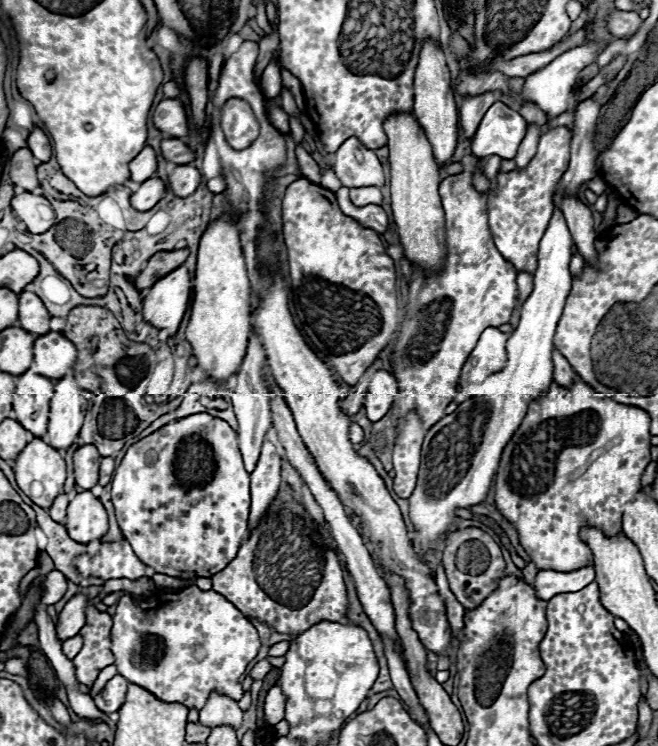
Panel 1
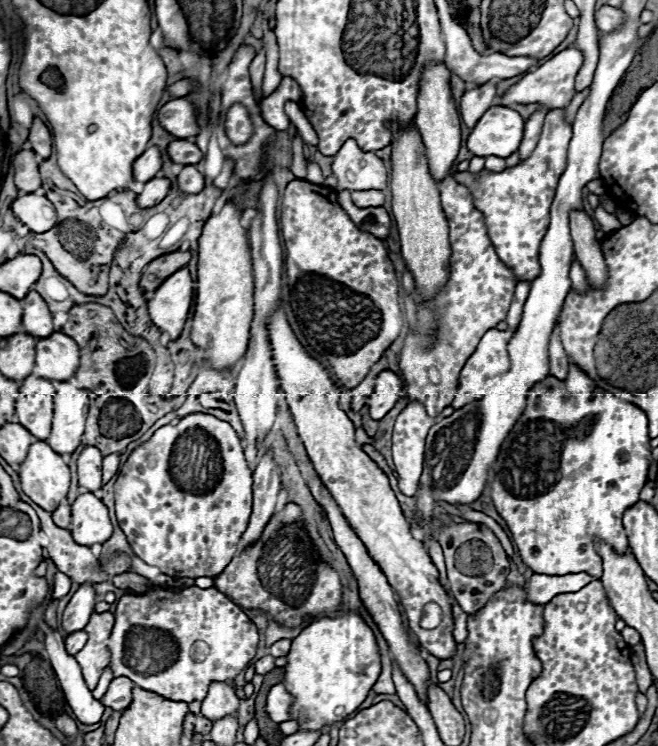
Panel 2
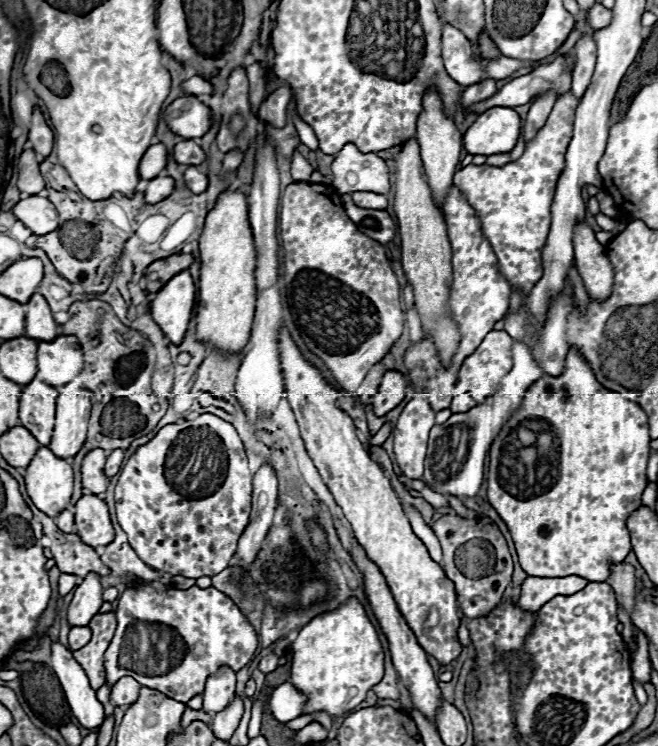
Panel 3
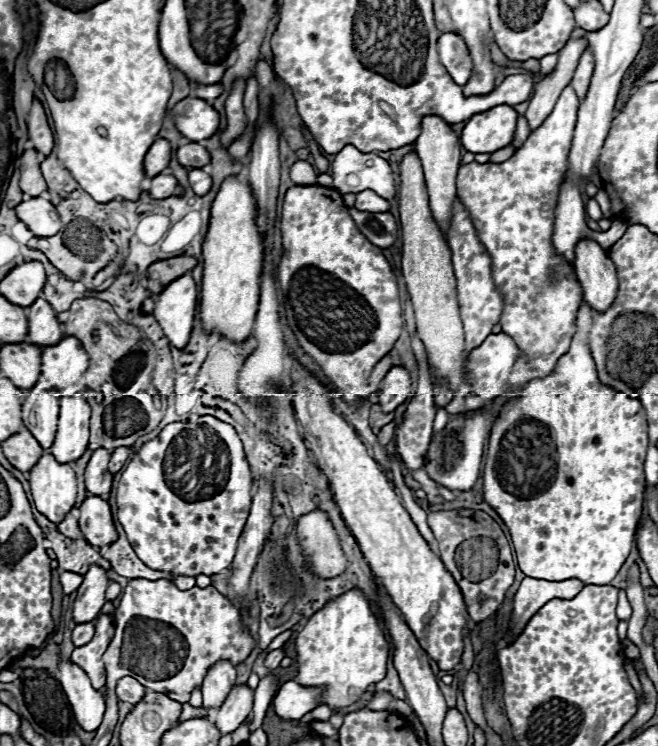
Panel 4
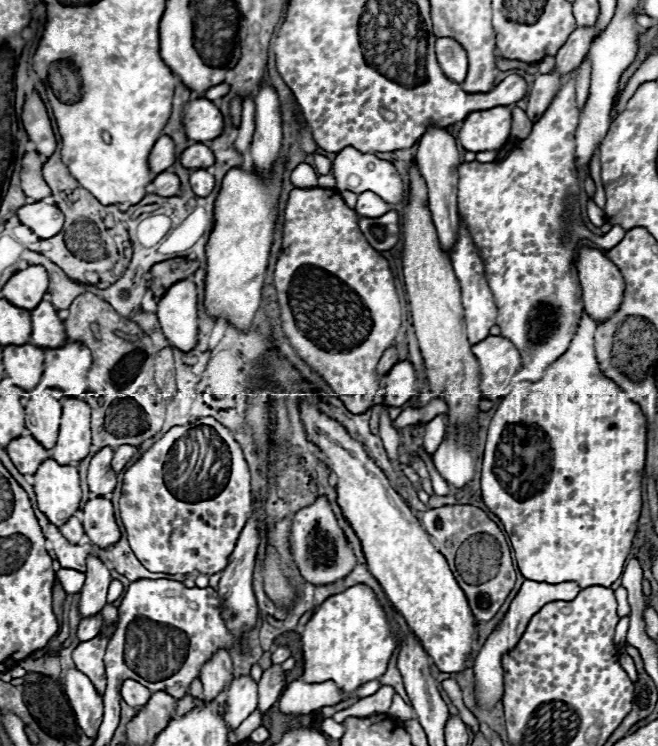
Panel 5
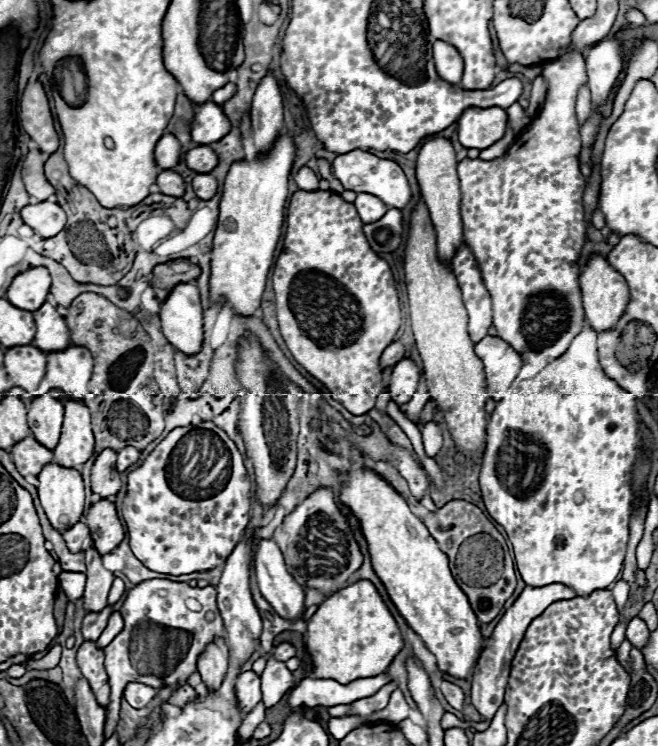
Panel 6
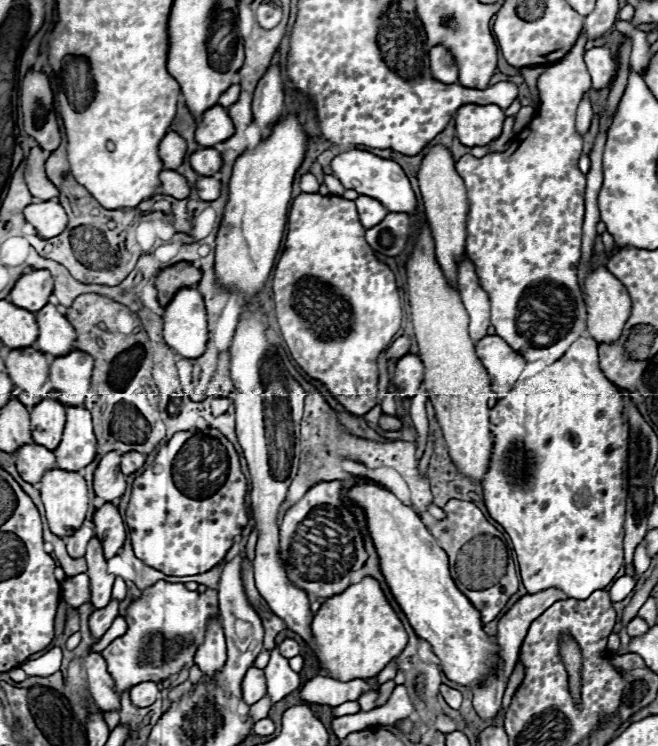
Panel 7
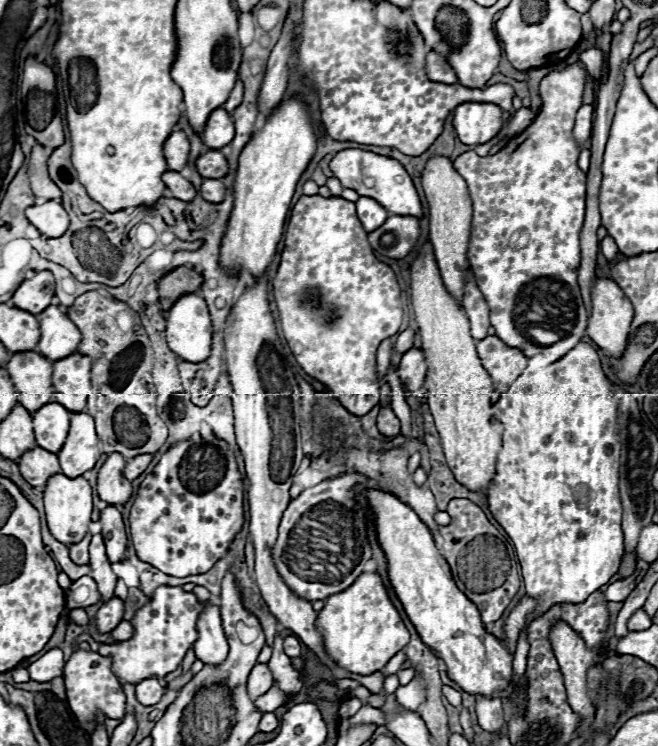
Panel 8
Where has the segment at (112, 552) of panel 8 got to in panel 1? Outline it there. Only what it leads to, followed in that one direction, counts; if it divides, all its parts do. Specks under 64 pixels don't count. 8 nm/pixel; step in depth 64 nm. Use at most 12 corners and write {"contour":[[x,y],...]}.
{"contour":[[90,490],[68,504],[66,530],[80,544],[108,532],[106,508]]}

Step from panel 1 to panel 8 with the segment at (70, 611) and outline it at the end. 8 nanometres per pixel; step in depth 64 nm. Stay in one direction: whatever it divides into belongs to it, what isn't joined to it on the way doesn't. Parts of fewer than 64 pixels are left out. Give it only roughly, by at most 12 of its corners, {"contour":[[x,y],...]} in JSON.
{"contour":[[102,534],[90,542],[90,576],[102,602],[114,596],[116,574],[110,568]]}

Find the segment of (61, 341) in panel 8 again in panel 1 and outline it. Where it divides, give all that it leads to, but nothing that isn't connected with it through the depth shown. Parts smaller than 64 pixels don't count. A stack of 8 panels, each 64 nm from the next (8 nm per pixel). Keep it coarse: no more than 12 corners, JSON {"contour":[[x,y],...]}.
{"contour":[[34,292],[20,298],[18,324],[34,336],[50,332],[50,316]]}

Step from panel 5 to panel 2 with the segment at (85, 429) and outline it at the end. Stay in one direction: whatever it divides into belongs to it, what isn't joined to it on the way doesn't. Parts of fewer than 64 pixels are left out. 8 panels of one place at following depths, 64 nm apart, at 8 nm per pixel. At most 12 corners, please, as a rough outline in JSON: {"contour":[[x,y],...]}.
{"contour":[[56,382],[46,444],[72,454],[82,440],[88,392]]}

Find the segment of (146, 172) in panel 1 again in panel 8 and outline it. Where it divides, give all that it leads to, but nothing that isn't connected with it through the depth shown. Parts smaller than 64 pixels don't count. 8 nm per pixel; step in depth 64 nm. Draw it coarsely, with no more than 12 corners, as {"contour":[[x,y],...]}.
{"contour":[[172,132],[164,142],[168,168],[180,172],[188,164],[186,132]]}

